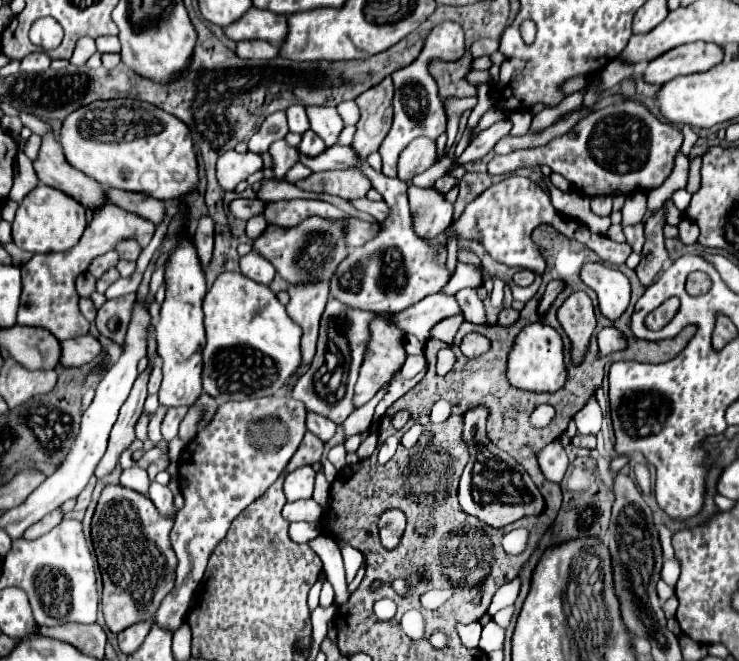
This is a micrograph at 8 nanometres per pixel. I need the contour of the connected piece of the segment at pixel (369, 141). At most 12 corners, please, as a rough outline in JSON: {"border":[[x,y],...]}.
{"border":[[392,78],[356,98],[350,146],[376,152],[392,126]]}

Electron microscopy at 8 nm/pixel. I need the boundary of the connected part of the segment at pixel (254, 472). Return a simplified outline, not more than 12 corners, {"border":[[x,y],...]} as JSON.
{"border":[[290,396],[226,402],[178,462],[176,586],[180,628],[232,520],[306,432]]}

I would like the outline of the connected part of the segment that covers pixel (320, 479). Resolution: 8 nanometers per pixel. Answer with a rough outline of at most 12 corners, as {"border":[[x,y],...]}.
{"border":[[324,470],[316,474],[314,500],[320,502],[326,512],[326,498],[330,484]]}

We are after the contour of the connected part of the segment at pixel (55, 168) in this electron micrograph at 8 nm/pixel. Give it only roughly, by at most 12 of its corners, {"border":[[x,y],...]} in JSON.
{"border":[[52,132],[34,170],[42,184],[90,210],[106,202],[102,184],[66,162]]}

